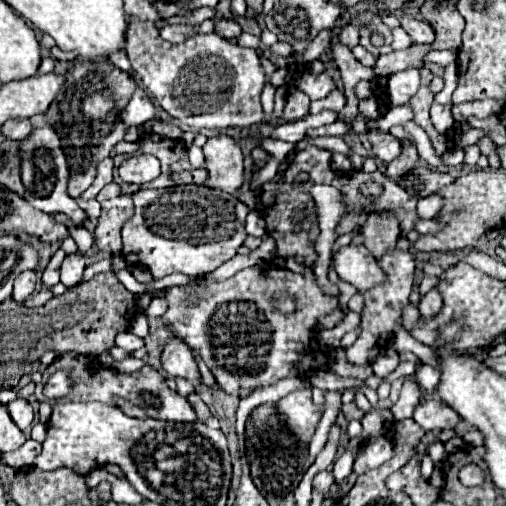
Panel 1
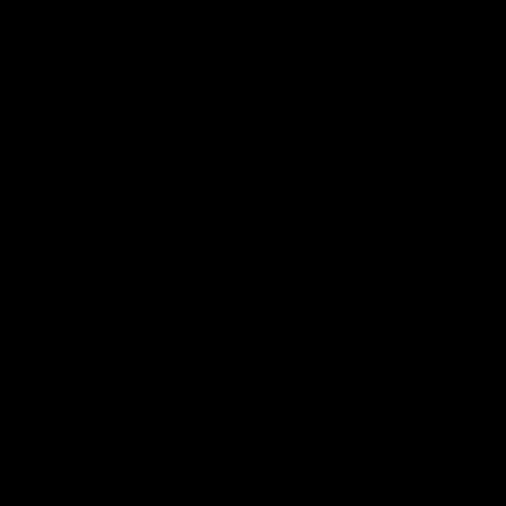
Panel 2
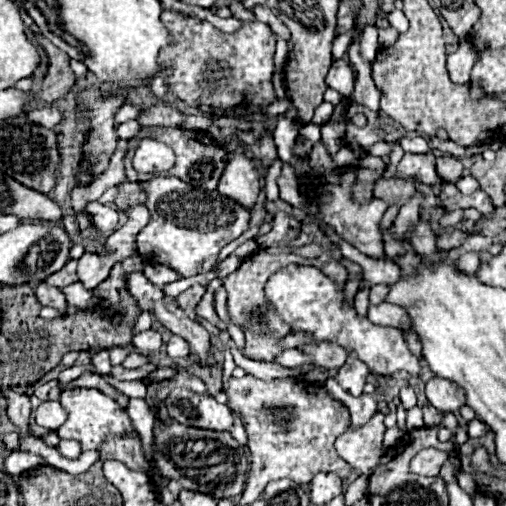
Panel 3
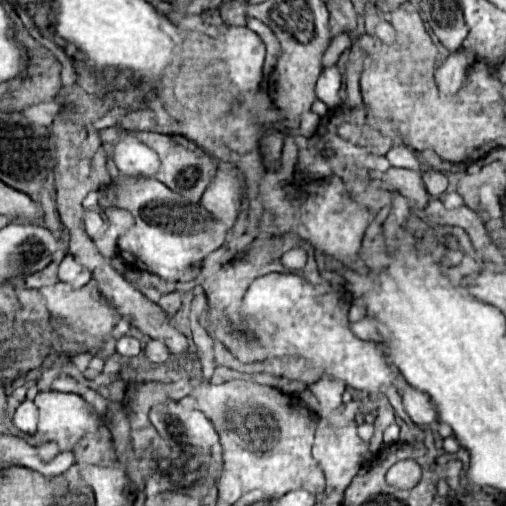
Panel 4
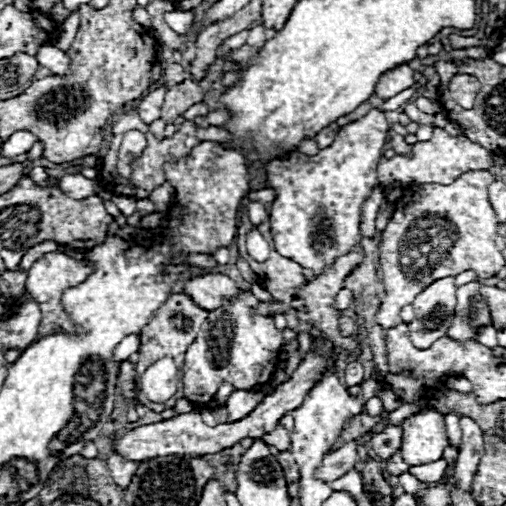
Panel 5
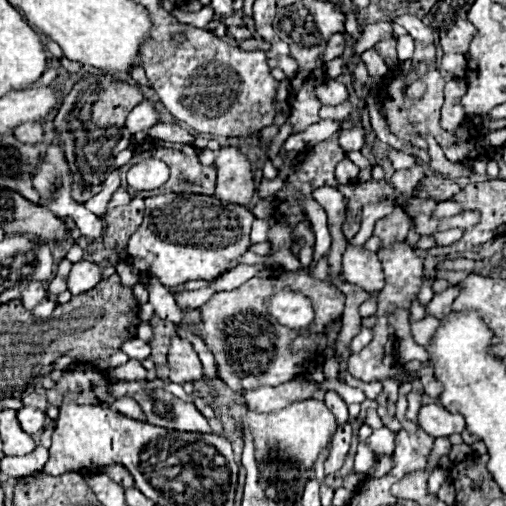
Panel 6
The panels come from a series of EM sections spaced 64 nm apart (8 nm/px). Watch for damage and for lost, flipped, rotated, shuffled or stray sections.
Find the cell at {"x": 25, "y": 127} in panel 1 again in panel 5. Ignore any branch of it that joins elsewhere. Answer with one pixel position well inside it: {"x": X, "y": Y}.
{"x": 122, "y": 470}

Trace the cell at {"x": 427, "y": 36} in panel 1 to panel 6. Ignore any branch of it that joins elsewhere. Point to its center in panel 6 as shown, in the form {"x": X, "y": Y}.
{"x": 423, "y": 33}

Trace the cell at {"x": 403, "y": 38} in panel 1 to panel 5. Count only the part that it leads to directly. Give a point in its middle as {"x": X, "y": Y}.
{"x": 20, "y": 141}

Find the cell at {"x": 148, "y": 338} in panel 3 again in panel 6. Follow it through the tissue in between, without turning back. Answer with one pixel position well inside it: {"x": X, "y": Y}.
{"x": 137, "y": 349}

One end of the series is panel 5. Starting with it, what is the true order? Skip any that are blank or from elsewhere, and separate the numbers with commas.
5, 4, 3, 6, 1

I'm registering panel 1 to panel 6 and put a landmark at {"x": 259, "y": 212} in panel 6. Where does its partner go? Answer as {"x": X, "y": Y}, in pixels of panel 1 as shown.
{"x": 250, "y": 205}

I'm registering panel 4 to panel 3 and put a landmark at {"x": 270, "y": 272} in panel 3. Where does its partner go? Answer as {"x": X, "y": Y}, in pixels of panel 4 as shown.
{"x": 252, "y": 281}

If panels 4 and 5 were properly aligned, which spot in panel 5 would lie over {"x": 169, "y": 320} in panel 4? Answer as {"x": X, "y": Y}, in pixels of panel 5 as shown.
{"x": 324, "y": 333}

